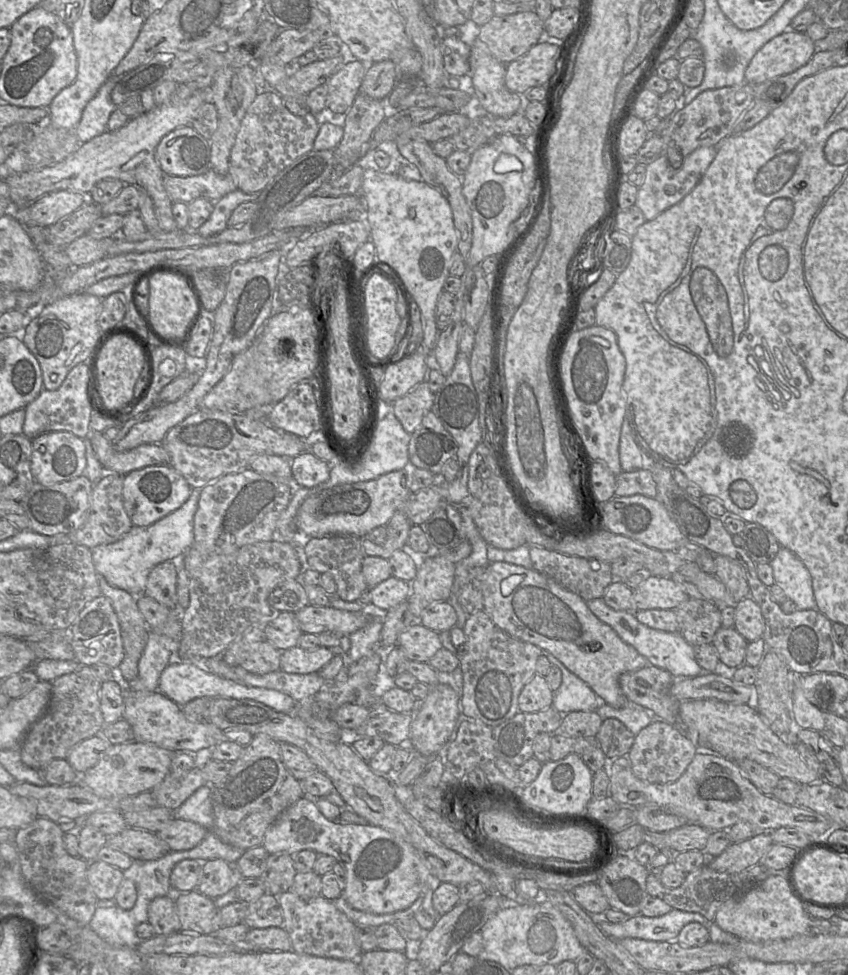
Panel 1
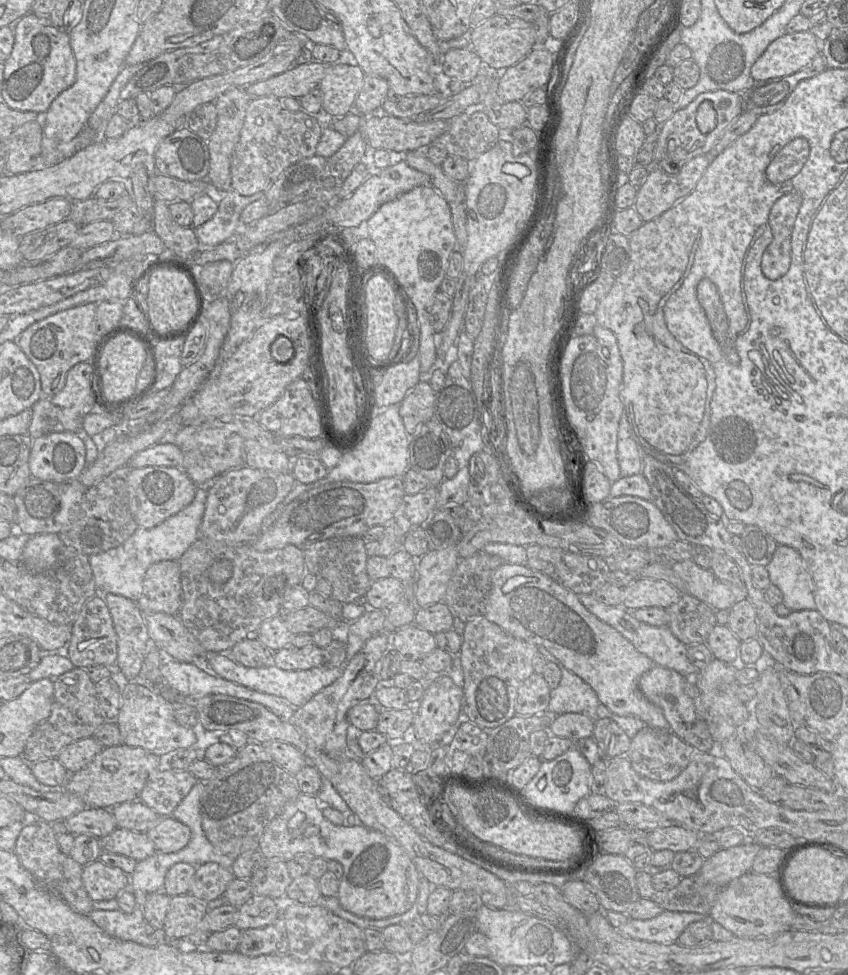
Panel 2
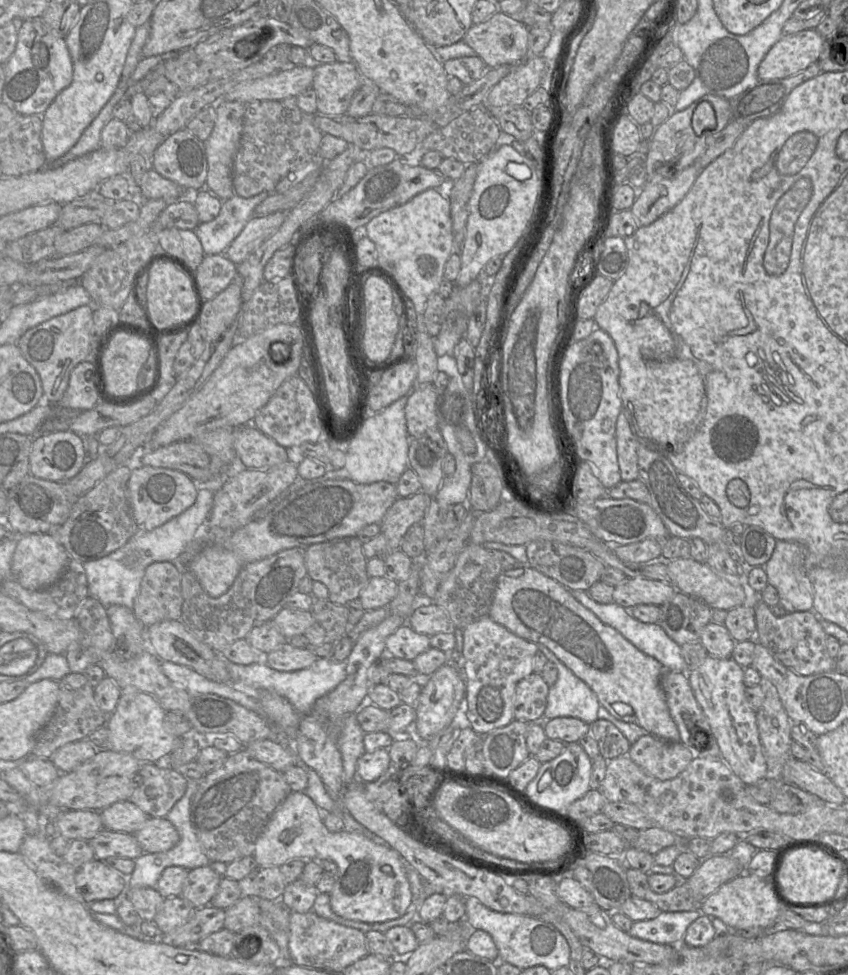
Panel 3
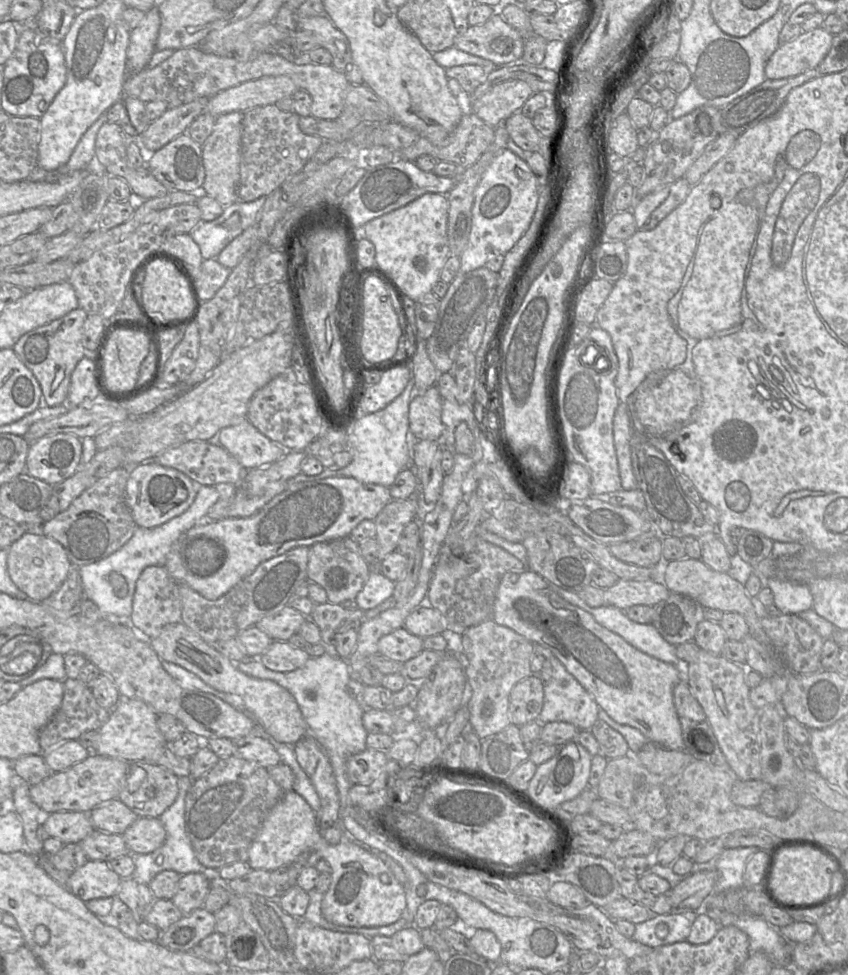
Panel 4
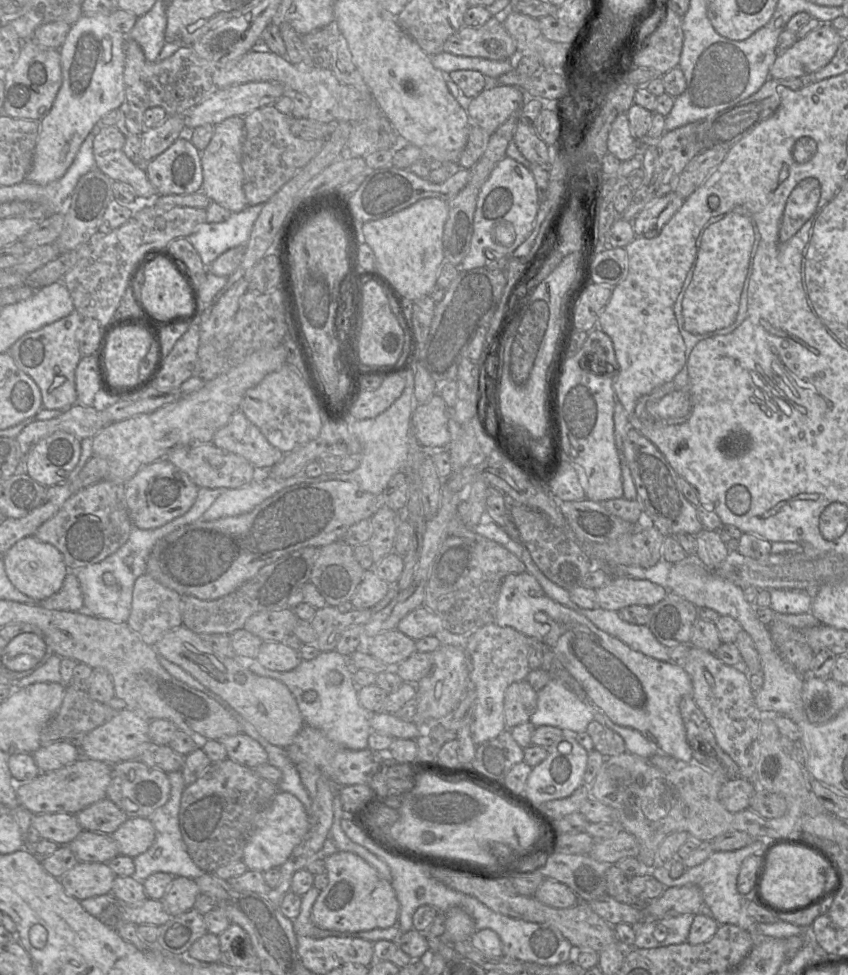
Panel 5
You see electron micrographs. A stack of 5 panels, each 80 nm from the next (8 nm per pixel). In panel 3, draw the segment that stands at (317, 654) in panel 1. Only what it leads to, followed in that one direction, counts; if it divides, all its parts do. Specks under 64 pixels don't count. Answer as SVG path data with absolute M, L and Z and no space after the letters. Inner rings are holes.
M290 642L267 654L267 665L278 671L308 668L318 659L312 648L296 648Z

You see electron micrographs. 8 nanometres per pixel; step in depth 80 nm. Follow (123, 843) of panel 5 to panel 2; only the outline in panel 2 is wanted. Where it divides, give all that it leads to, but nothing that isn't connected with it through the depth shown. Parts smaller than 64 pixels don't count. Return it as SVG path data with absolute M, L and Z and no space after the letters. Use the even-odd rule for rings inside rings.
M172 816L161 818L146 834L154 843L157 852L161 853L178 852L187 846L191 839L189 827Z

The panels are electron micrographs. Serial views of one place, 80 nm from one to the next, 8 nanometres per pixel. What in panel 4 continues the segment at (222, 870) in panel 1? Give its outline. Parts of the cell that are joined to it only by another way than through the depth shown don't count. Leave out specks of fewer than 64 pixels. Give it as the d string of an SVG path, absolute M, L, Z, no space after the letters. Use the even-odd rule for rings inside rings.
M188 873L182 875L178 890L171 899L177 908L184 914L201 908L211 889L211 880L203 873Z

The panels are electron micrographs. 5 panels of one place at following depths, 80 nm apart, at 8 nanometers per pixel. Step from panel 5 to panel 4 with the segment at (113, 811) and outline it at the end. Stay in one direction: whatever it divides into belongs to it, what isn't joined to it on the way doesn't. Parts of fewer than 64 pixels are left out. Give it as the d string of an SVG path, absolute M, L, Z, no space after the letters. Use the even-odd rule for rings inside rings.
M118 798L95 807L89 817L94 829L119 835L139 818Z

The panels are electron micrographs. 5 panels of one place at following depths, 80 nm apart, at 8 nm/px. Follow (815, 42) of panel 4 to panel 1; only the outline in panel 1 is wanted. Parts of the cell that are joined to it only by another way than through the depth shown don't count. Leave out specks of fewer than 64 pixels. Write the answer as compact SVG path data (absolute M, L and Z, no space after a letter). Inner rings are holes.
M787 29L764 44L752 57L745 70L745 82L760 84L786 75L804 66L817 50L817 45L804 33Z

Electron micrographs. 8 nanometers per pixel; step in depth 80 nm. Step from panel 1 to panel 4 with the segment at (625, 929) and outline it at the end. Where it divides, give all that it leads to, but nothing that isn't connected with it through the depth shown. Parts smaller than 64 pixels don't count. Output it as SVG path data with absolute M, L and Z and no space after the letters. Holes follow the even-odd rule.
M699 912L653 914L648 920L635 924L632 939L652 948L685 941Z

